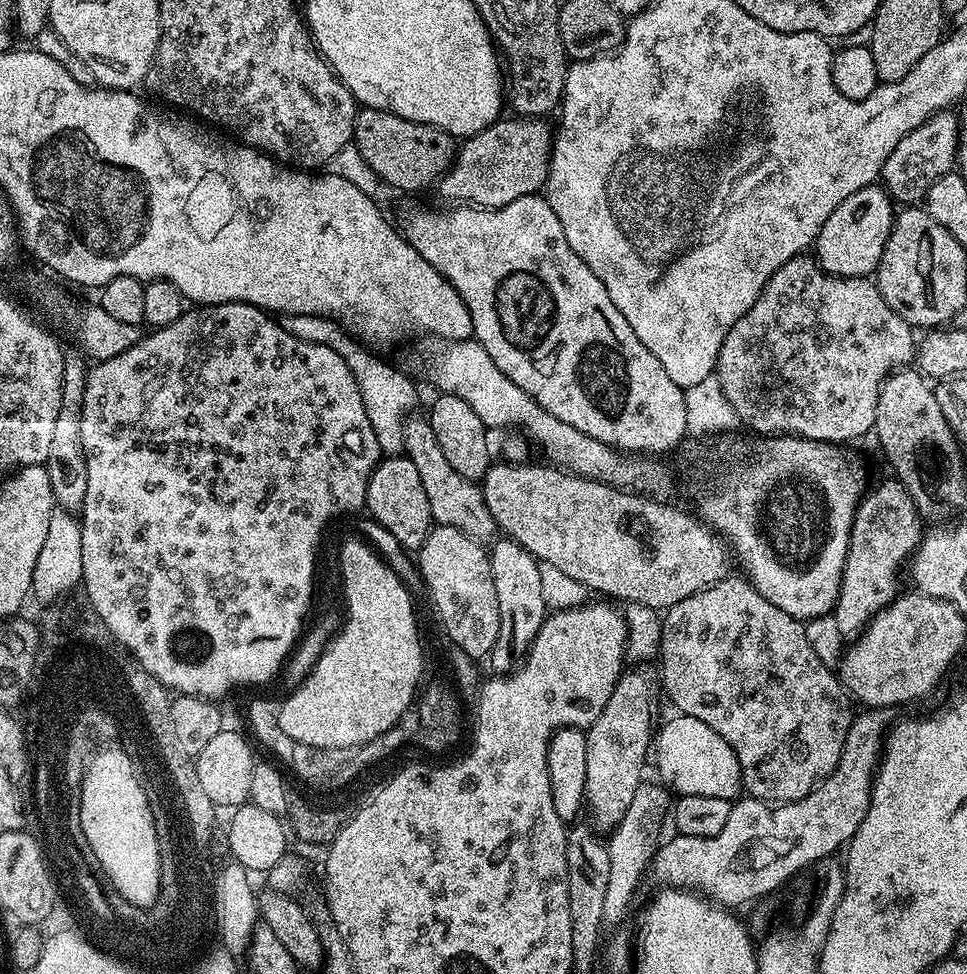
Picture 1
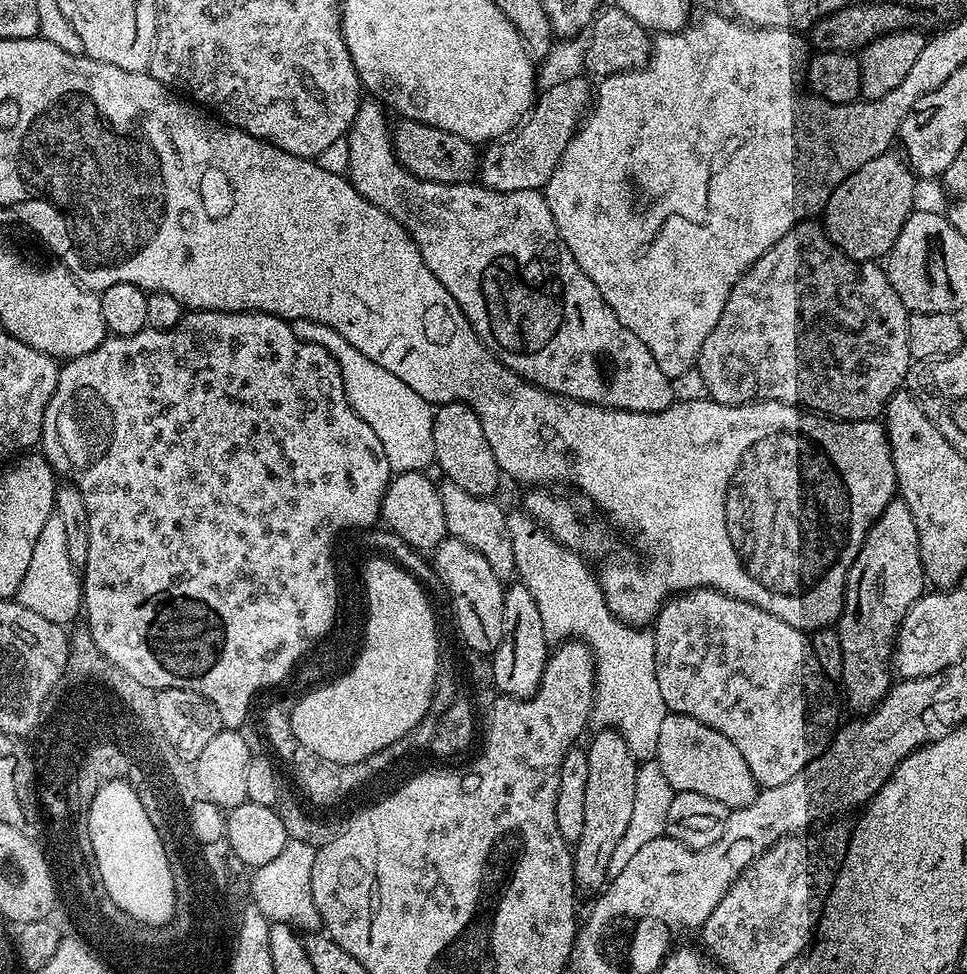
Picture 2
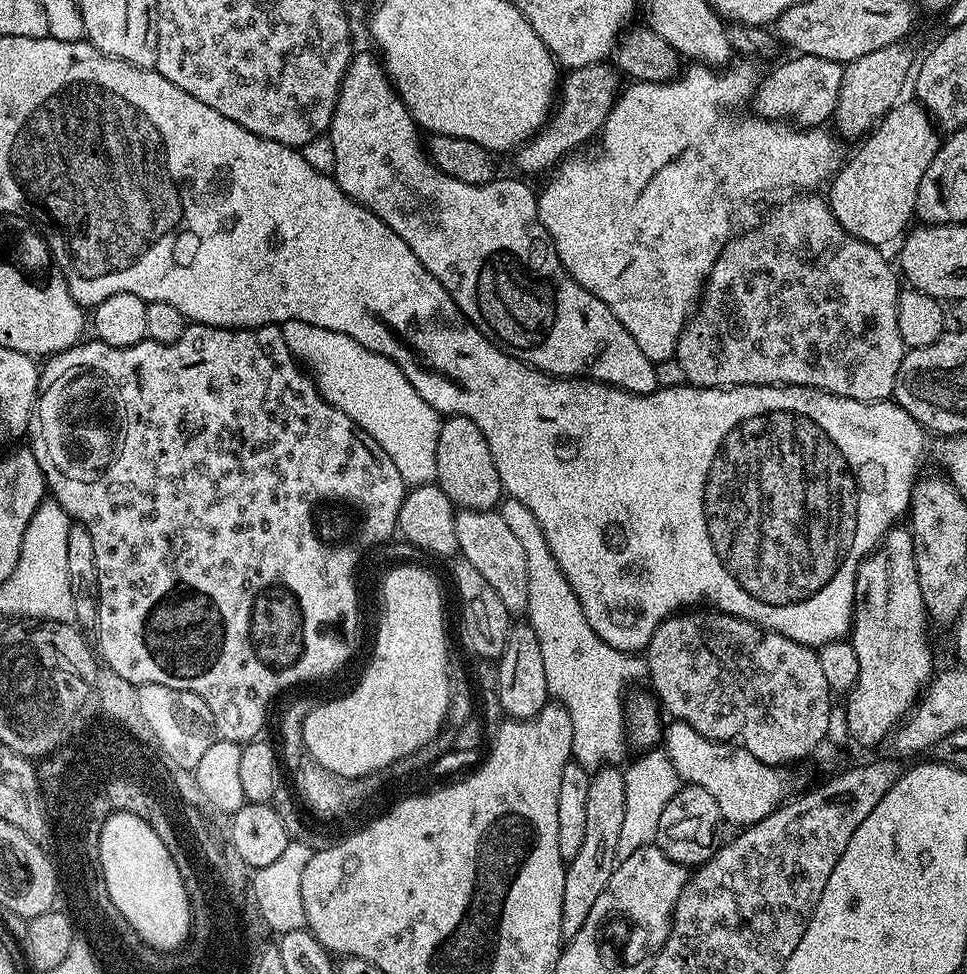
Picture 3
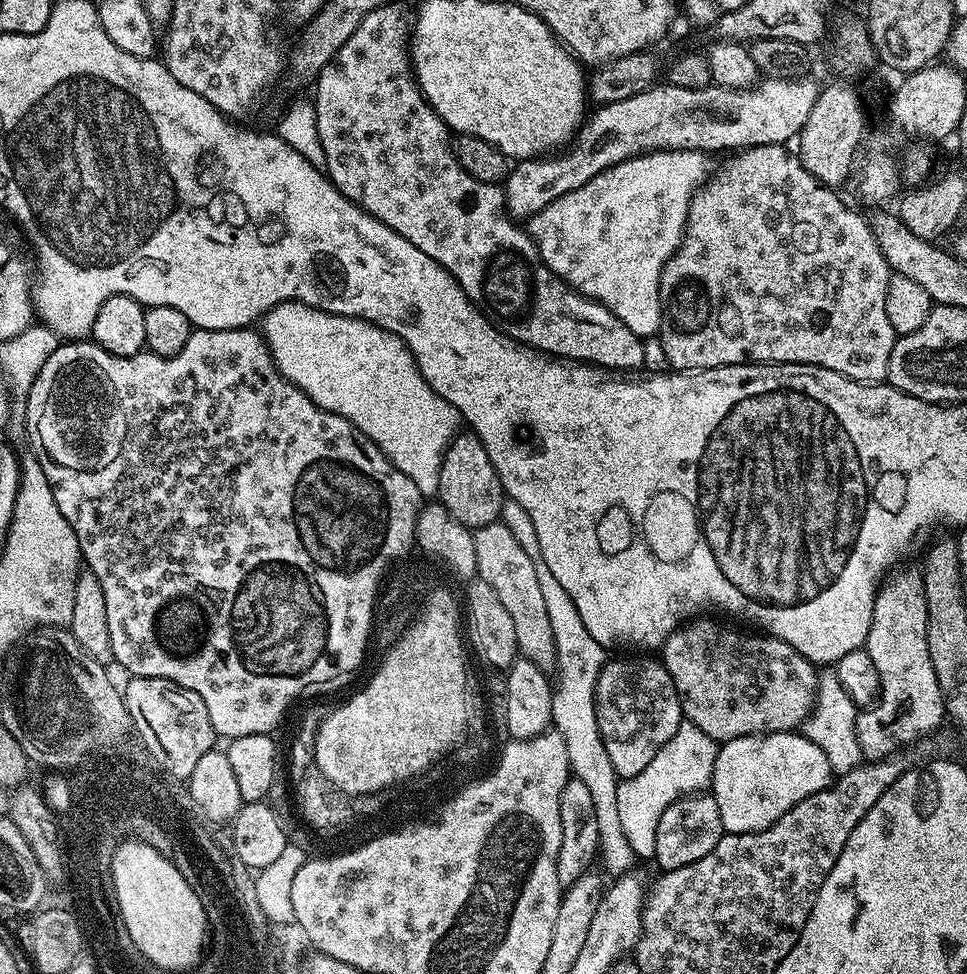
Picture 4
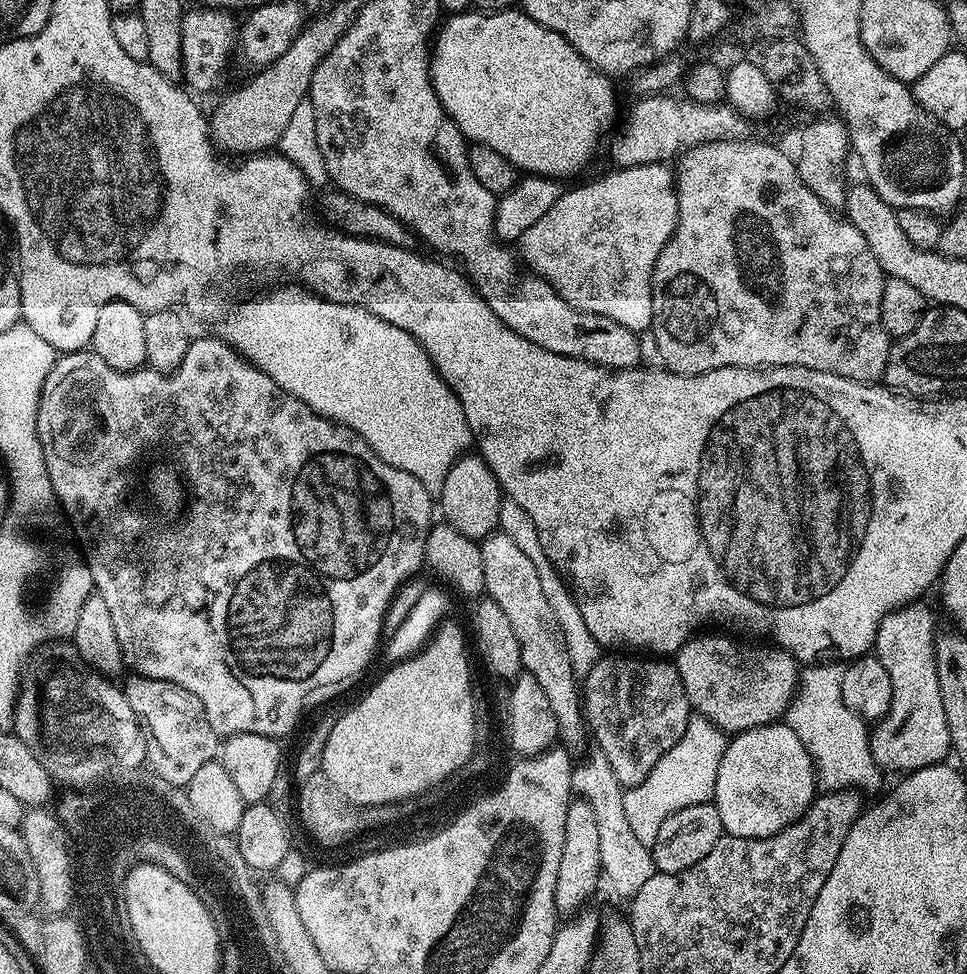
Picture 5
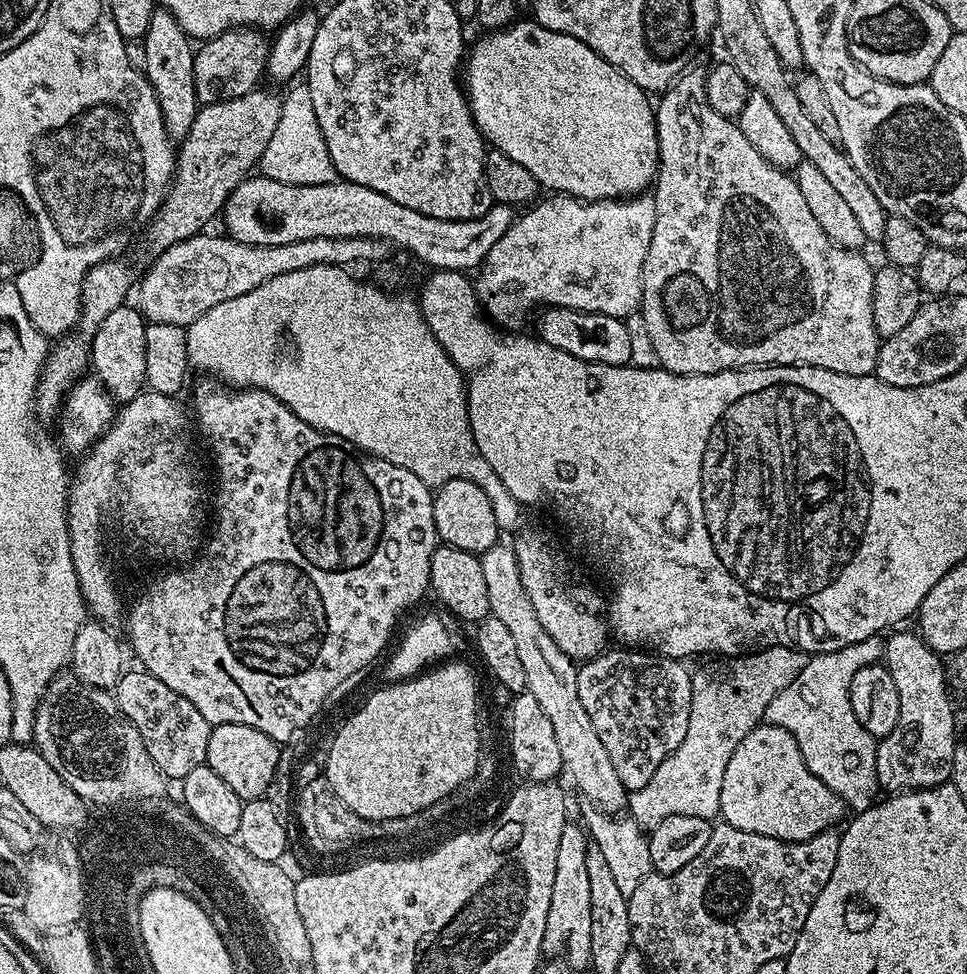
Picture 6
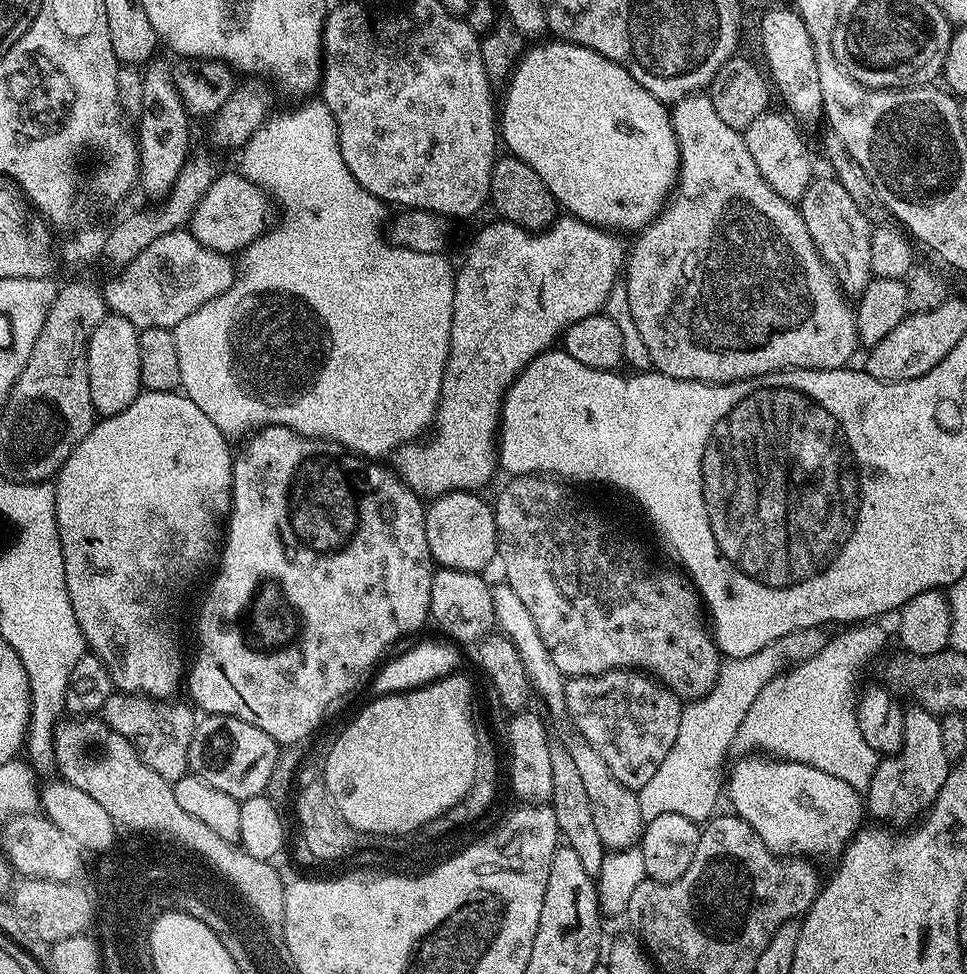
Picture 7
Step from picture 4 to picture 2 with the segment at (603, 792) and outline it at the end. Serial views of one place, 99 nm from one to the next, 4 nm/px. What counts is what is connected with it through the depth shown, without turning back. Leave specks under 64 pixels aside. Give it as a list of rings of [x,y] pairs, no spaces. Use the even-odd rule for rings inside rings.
[[[523,510],[509,511],[506,526],[510,546],[514,546],[514,562],[519,583],[530,590],[534,606],[538,606],[538,615],[542,618],[544,636],[550,642],[579,640],[592,652],[596,663],[596,682],[592,694],[591,723],[600,730],[615,730],[626,742],[630,754],[637,762],[655,761],[658,750],[658,734],[662,727],[662,718],[669,716],[666,702],[662,702],[662,690],[658,690],[658,678],[654,666],[655,631],[645,630],[640,626],[623,624],[606,606],[597,575],[590,572],[585,561],[570,548],[559,544],[533,516]]]

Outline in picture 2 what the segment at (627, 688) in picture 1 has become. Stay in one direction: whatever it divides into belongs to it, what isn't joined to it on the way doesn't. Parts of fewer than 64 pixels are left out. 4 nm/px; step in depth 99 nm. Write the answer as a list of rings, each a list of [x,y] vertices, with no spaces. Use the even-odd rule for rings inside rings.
[[[600,730],[595,733],[589,744],[586,781],[586,811],[582,825],[582,838],[574,845],[572,869],[576,879],[576,887],[581,893],[596,894],[605,887],[610,873],[608,866],[614,854],[614,846],[630,826],[630,814],[634,810],[634,782],[638,762],[630,754],[626,742],[615,730]]]

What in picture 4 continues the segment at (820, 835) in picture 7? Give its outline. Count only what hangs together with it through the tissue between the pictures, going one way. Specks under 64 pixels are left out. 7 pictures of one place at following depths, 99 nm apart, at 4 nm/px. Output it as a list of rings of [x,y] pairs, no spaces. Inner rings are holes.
[[[799,731],[743,736],[723,741],[719,745],[714,762],[710,795],[718,802],[725,833],[761,832],[774,822],[778,822],[778,818],[782,818],[786,810],[794,810],[798,802],[810,798],[810,794],[825,787],[826,782],[831,781],[833,776],[826,754],[822,754],[822,750],[818,750],[818,746],[814,746],[814,742],[810,742],[807,736]]]

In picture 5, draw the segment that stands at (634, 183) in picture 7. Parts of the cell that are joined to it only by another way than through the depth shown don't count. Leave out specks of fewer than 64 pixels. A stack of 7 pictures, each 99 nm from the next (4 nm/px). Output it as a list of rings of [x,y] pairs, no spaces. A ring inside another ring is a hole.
[[[469,10],[457,16],[448,16],[443,21],[439,31],[435,33],[434,43],[430,48],[430,75],[432,89],[436,91],[440,106],[458,126],[461,134],[469,141],[490,146],[495,152],[505,156],[515,168],[524,174],[551,176],[553,178],[565,178],[564,176],[574,175],[579,168],[587,166],[588,159],[595,154],[596,147],[600,144],[600,139],[602,139],[602,144],[606,133],[617,123],[616,92],[612,89],[613,81],[603,72],[598,71],[590,62],[586,62],[586,58],[582,58],[582,54],[578,54],[578,50],[574,50],[574,46],[570,46],[570,42],[566,42],[566,38],[562,38],[554,30],[534,22],[534,18],[530,18],[522,10],[505,10],[502,12]]]

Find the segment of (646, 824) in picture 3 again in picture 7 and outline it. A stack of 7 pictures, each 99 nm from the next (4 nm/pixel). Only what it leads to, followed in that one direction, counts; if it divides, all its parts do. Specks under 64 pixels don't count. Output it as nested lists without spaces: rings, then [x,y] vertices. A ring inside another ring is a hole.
[[[807,628],[794,630],[790,634],[782,634],[782,638],[774,638],[762,650],[754,654],[746,654],[746,658],[725,659],[718,670],[718,678],[714,686],[701,700],[689,700],[682,710],[682,722],[678,722],[678,738],[674,738],[674,746],[670,746],[670,754],[662,758],[662,766],[654,773],[654,778],[646,782],[638,790],[640,809],[645,822],[658,818],[658,814],[682,814],[682,818],[690,818],[695,824],[703,825],[712,819],[717,811],[716,803],[722,800],[722,785],[726,780],[726,764],[724,759],[728,751],[733,751],[738,726],[742,726],[742,718],[746,718],[746,710],[754,706],[764,696],[764,688],[776,676],[781,676],[790,668],[814,658],[822,646],[826,646],[829,633],[824,628]]]

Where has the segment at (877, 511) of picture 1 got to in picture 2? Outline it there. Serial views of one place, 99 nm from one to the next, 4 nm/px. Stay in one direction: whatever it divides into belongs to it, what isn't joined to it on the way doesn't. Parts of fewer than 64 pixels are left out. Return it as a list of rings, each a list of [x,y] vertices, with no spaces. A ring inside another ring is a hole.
[[[893,498],[882,510],[882,514],[870,526],[858,554],[848,571],[844,583],[844,608],[840,612],[838,631],[842,642],[842,696],[853,708],[853,713],[871,712],[887,694],[894,683],[894,672],[890,665],[894,660],[896,632],[900,628],[902,618],[914,606],[918,597],[926,591],[924,567],[918,546],[918,526],[914,526],[914,514],[910,514],[910,506],[899,498]]]

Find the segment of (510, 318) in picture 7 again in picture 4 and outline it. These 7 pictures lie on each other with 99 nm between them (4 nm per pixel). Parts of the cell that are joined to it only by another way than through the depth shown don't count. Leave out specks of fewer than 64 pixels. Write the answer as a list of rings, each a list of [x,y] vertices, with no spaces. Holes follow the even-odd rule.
[[[670,148],[664,152],[646,152],[634,156],[618,166],[607,168],[602,174],[590,178],[590,182],[586,182],[586,186],[578,186],[578,190],[570,190],[570,194],[562,194],[562,198],[558,198],[558,202],[550,202],[550,206],[546,206],[546,210],[538,210],[538,214],[527,217],[526,231],[531,236],[532,241],[536,243],[540,257],[546,262],[551,275],[566,281],[575,292],[580,292],[583,296],[598,301],[603,308],[610,310],[610,314],[617,316],[635,336],[641,338],[655,337],[660,331],[660,321],[662,319],[660,279],[664,277],[664,268],[667,267],[668,261],[671,260],[684,241],[684,232],[688,226],[688,212],[692,209],[692,202],[698,189],[705,183],[704,167],[707,166],[708,160],[709,157],[703,152],[672,150]]]

